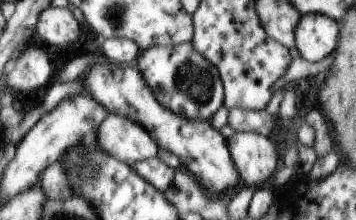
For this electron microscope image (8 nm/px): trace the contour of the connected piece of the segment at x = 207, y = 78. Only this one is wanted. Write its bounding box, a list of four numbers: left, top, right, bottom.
[138,42,223,120]

